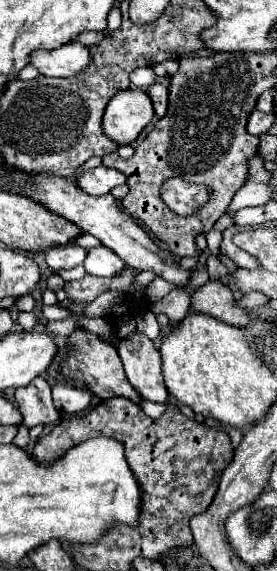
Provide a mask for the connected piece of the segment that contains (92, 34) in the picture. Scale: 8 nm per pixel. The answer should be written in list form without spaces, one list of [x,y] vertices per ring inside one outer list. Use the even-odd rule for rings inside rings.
[[[85,31],[68,44],[79,41],[81,43],[85,43],[85,45],[95,45],[95,43],[99,43],[103,37],[105,37],[105,33],[103,33],[103,31]]]

